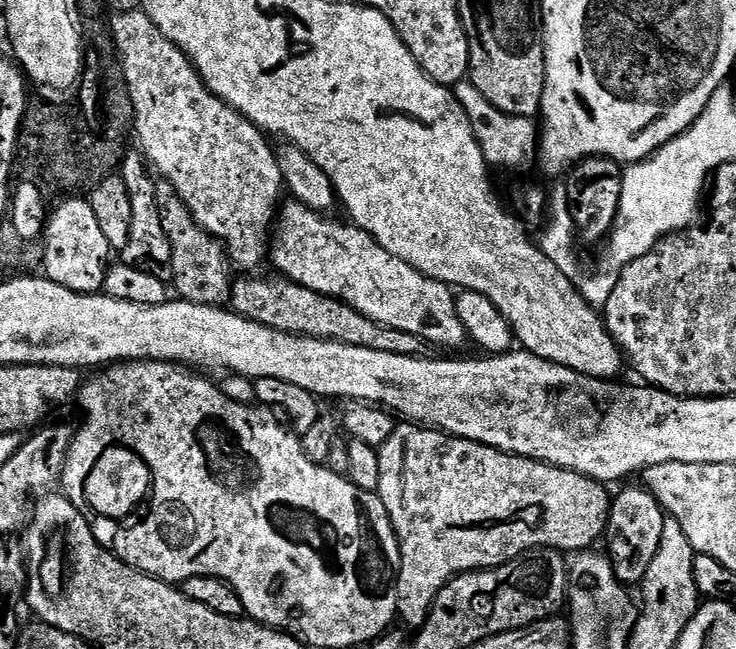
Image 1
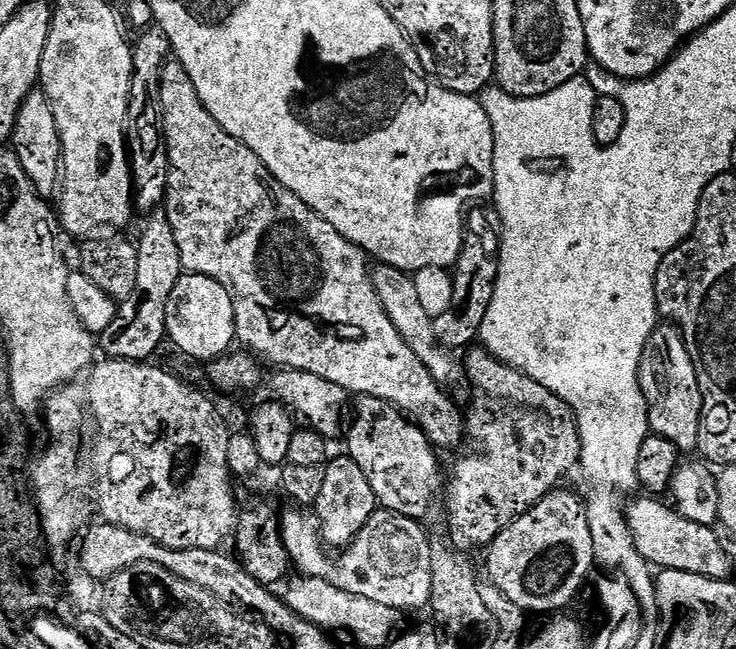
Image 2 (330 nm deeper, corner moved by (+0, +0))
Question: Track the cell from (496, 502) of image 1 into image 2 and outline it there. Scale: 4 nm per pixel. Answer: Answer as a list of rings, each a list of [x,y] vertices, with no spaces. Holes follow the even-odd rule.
[[[360,396],[357,401],[356,421],[348,428],[347,455],[362,466],[362,474],[366,474],[381,509],[424,518],[432,499],[442,492],[437,449],[418,425],[387,400]]]

